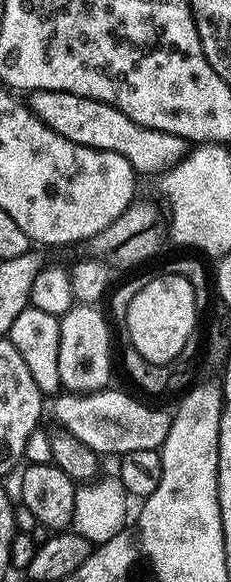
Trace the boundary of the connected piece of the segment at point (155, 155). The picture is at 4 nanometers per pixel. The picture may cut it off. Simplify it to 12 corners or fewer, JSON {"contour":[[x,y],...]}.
{"contour":[[35,91],[42,120],[81,147],[122,155],[135,172],[177,163],[183,140],[111,103]]}

